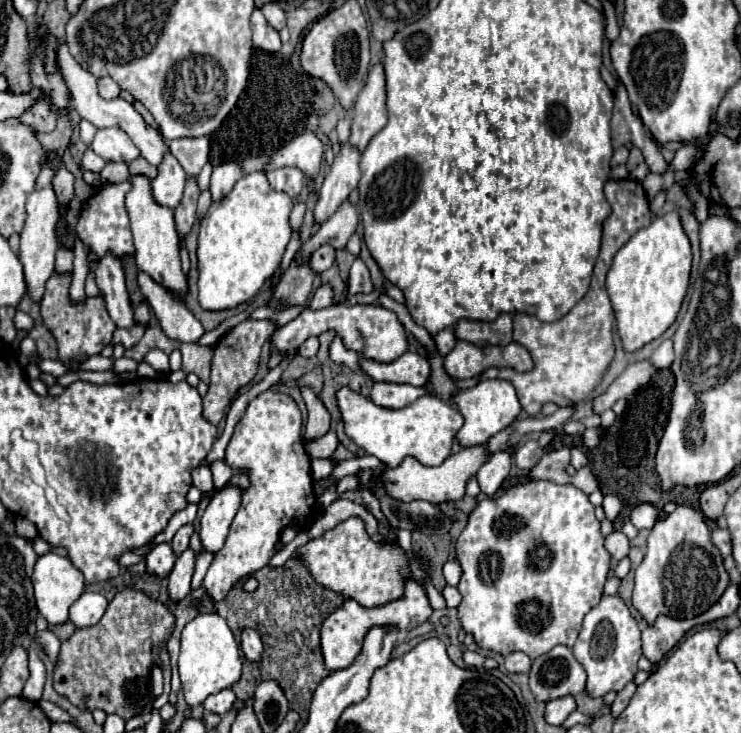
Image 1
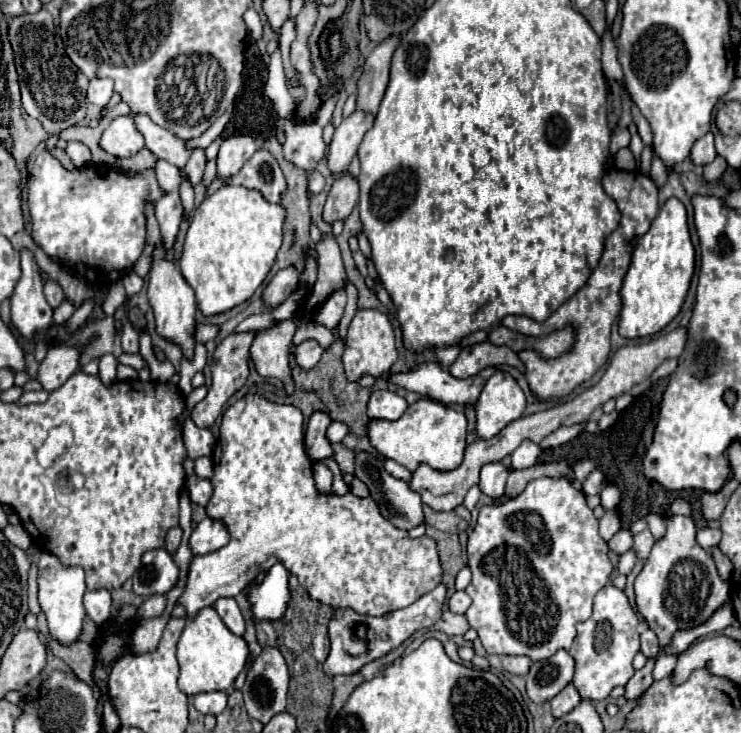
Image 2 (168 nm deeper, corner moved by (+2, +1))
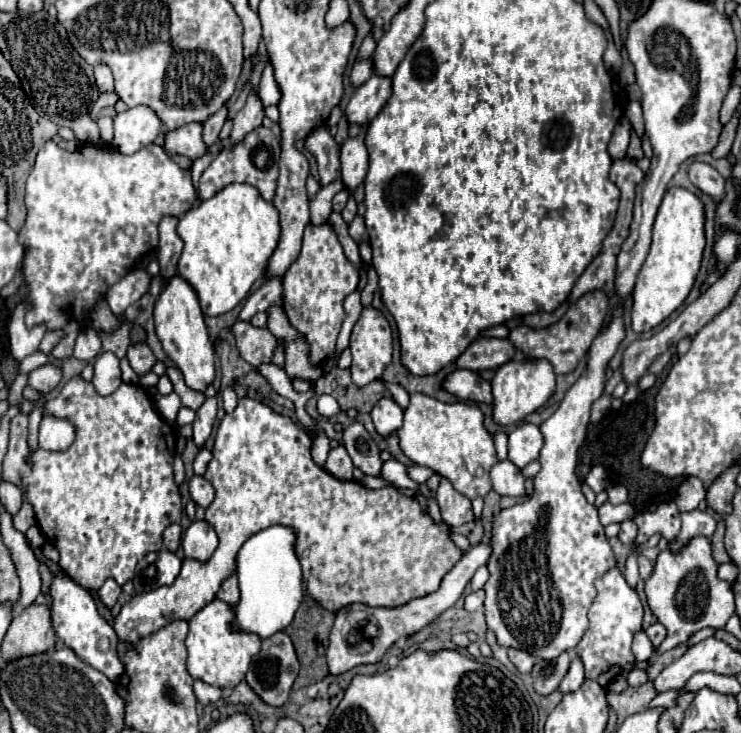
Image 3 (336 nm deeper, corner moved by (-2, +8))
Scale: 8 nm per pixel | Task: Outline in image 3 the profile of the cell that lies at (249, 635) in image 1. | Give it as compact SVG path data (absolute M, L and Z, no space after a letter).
M229 575L229 577L221 583L221 587L219 587L219 591L217 591L217 597L219 597L221 601L229 603L229 605L235 605L235 603L237 603L237 599L239 599L239 589L237 589L237 577L235 577L235 575Z

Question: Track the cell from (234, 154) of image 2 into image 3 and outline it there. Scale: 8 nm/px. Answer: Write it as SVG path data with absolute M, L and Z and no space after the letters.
M253 89L253 91L249 93L243 109L241 109L241 111L235 115L235 119L233 119L231 141L237 143L237 141L241 141L249 131L257 129L257 127L261 125L263 117L265 117L265 115L263 115L263 103L261 103L257 91Z

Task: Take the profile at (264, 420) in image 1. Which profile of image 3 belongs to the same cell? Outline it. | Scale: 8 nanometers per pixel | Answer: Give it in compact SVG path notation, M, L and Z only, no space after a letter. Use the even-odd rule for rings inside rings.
M249 397L239 399L233 413L225 415L211 449L213 457L207 465L205 479L215 487L215 499L207 507L205 521L215 529L219 537L219 547L207 563L193 559L183 559L181 575L171 587L159 587L149 593L139 593L127 601L119 615L115 617L113 629L119 639L127 645L155 633L163 625L175 619L189 621L205 603L215 599L221 581L235 573L237 549L261 529L271 525L287 525L297 533L297 557L303 567L305 587L309 581L309 595L327 611L337 613L341 607L351 603L363 603L369 607L401 607L417 597L425 597L439 589L445 573L461 559L463 551L451 541L451 527L445 523L435 523L427 511L421 509L421 503L413 497L403 495L395 487L369 489L359 481L341 481L329 471L319 467L311 459L311 437L289 417L277 415L269 407ZM127 621L133 621L135 627L127 629Z

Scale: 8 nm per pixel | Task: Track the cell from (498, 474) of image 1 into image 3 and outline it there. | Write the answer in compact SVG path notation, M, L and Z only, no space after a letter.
M499 461L491 469L491 485L493 491L499 495L509 495L509 497L525 497L525 477L517 465L511 461Z

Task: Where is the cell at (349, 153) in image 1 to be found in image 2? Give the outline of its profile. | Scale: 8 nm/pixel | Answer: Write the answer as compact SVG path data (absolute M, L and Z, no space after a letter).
M355 110L349 118L343 118L341 126L335 130L335 136L329 144L329 154L327 154L327 164L337 180L341 172L347 172L351 166L353 156L359 150L359 144L365 136L365 132L373 126L373 116L361 110Z

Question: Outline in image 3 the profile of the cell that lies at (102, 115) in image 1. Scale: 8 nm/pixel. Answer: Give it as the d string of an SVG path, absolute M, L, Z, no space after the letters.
M189 123L175 131L167 131L165 149L169 153L179 153L179 155L185 155L191 161L195 161L207 153L207 145L203 143L201 131L203 131L201 123Z

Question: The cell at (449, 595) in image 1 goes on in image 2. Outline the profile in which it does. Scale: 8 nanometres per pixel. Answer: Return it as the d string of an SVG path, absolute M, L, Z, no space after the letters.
M457 590L457 592L449 598L447 606L449 606L449 610L451 610L451 612L455 612L455 614L463 614L463 612L471 606L471 600L469 600L469 596L467 596L465 592Z

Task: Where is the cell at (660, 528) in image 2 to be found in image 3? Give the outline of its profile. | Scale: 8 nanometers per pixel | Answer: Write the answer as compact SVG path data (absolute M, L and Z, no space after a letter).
M695 509L695 511L689 511L689 513L681 513L681 531L679 531L679 535L677 535L677 537L675 537L675 539L673 539L673 541L668 541L668 540L667 540L667 539L665 539L665 538L664 538L664 537L662 537L662 538L661 538L661 539L660 539L660 541L667 541L667 543L665 543L665 545L663 545L663 547L661 547L661 551L665 551L665 549L669 549L669 551L671 551L671 553L679 553L679 551L681 551L681 549L683 549L683 547L685 547L685 545L687 545L687 543L689 543L689 541L691 541L691 539L693 539L693 537L697 537L697 535L703 535L703 537L711 537L711 535L713 535L713 531L715 531L715 525L717 525L717 521L715 521L715 519L713 519L713 517L711 517L711 515L709 515L709 513L705 513L705 511L699 511L699 509Z

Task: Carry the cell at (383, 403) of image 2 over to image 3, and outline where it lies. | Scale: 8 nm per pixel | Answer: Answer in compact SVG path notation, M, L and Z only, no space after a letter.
M381 399L373 407L371 417L373 417L373 425L375 425L377 433L383 439L387 439L389 435L397 433L399 427L403 425L403 411L401 411L401 407L393 399Z

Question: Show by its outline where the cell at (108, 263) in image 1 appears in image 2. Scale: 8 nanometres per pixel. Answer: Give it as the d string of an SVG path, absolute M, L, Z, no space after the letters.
M125 322L123 324L121 344L123 344L123 350L125 352L137 352L139 350L139 332L133 328L131 322Z

